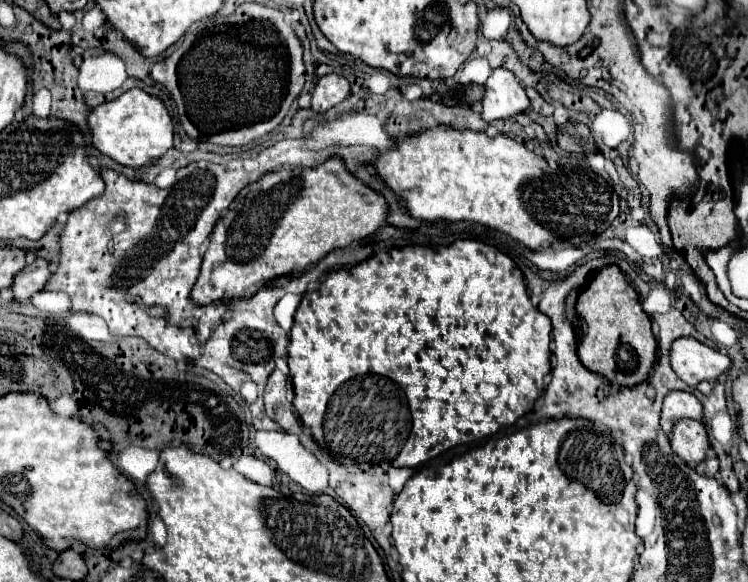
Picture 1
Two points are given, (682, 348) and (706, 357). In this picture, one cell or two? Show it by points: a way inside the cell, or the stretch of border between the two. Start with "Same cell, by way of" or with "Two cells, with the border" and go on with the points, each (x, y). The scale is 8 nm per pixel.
Same cell, by way of (705, 354)

